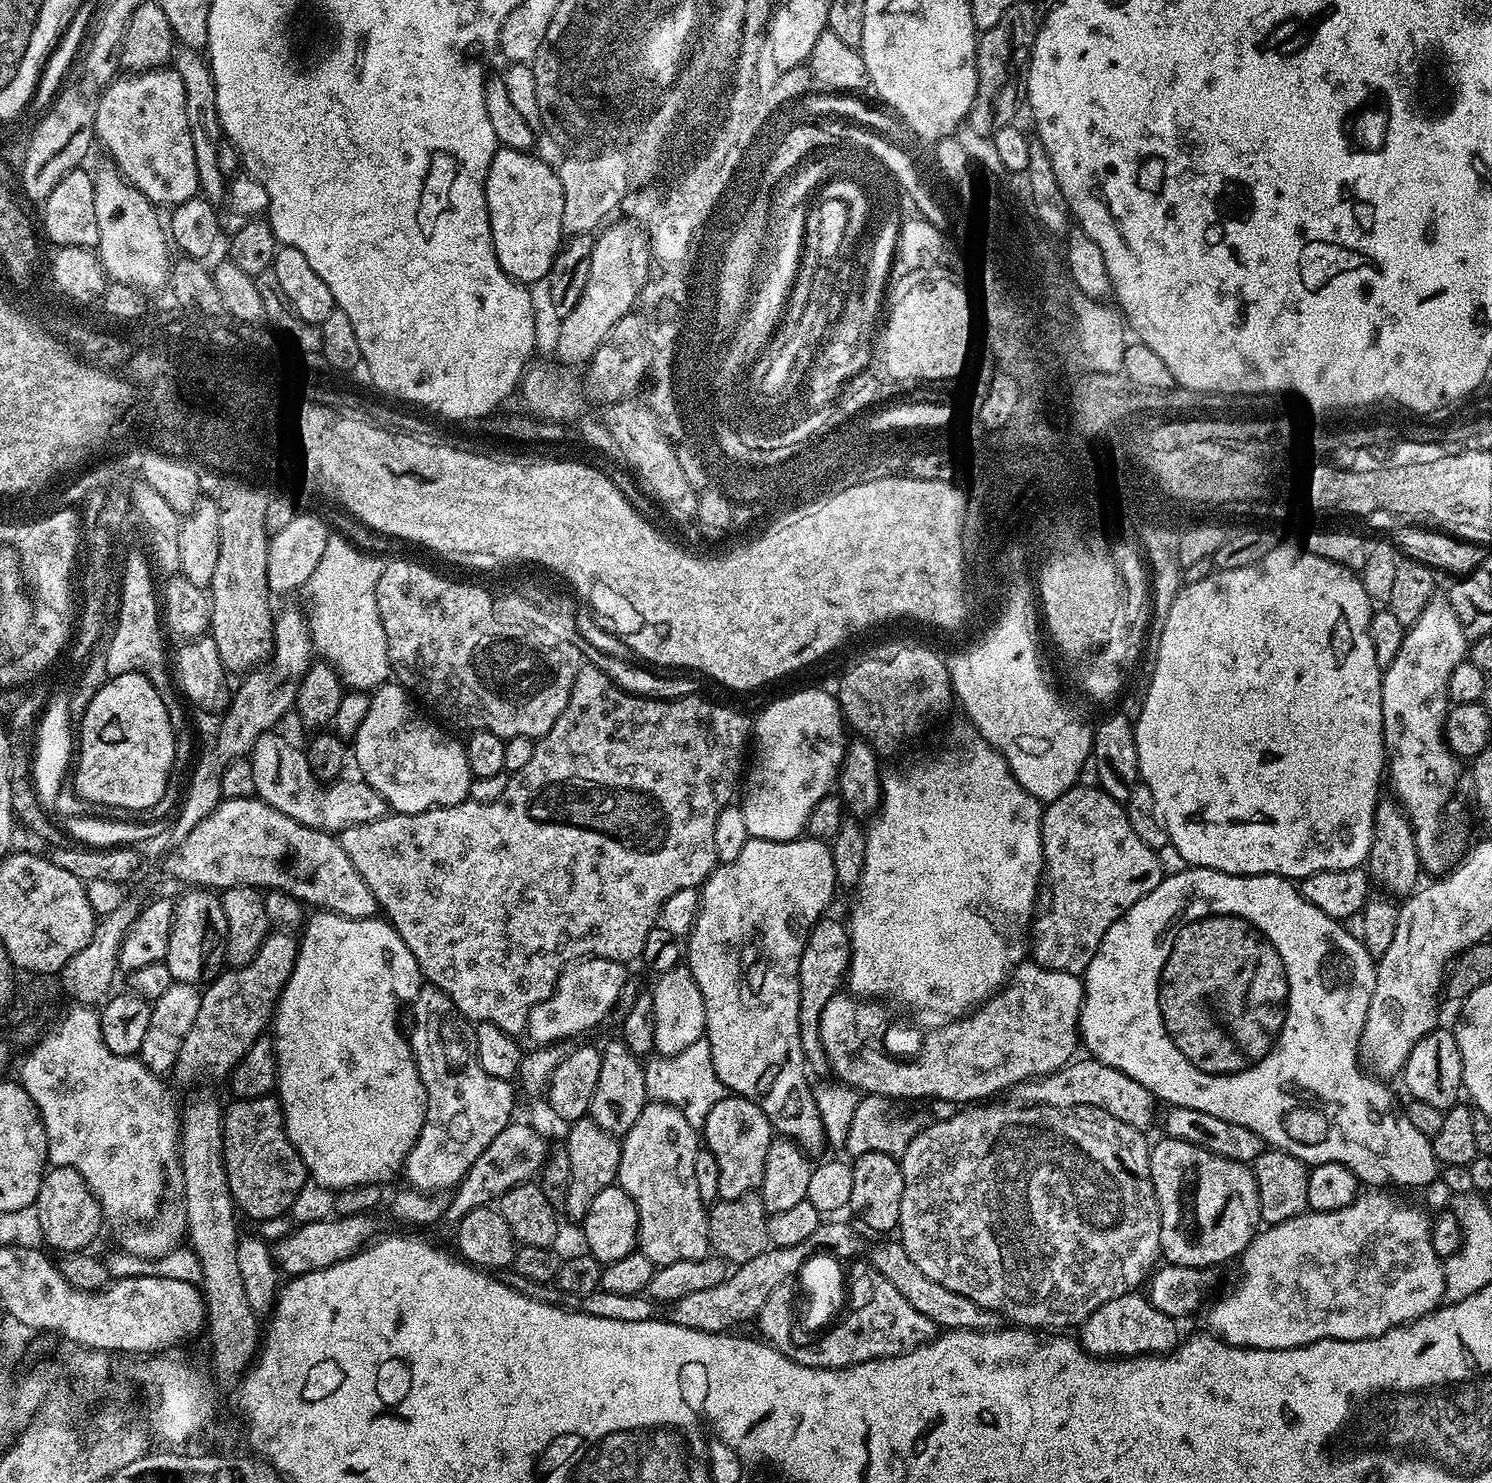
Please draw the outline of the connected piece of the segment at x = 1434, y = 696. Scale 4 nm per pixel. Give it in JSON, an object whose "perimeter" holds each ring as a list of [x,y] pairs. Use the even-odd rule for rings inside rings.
{"perimeter":[[[1433,595],[1432,601],[1422,610],[1404,634],[1402,650],[1398,650],[1398,658],[1383,669],[1380,689],[1382,690],[1382,722],[1384,723],[1384,750],[1396,752],[1396,760],[1387,757],[1386,776],[1392,779],[1395,799],[1404,808],[1404,813],[1412,821],[1412,834],[1416,843],[1420,867],[1425,873],[1447,874],[1464,859],[1469,851],[1468,836],[1460,828],[1448,825],[1448,816],[1444,811],[1456,792],[1456,783],[1460,780],[1461,761],[1448,750],[1448,741],[1444,739],[1444,723],[1448,717],[1450,701],[1448,699],[1448,679],[1454,674],[1454,666],[1466,659],[1464,652],[1470,644],[1469,637],[1464,634],[1464,627],[1458,622],[1458,614],[1454,614],[1454,606],[1443,595]]]}

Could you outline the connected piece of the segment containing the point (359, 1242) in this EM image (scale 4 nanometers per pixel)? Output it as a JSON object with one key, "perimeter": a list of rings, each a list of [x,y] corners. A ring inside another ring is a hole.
{"perimeter":[[[357,1213],[355,1216],[329,1218],[301,1224],[275,1243],[273,1259],[277,1267],[287,1276],[301,1276],[316,1269],[325,1269],[340,1261],[348,1260],[361,1251],[376,1235],[376,1224],[371,1215]]]}

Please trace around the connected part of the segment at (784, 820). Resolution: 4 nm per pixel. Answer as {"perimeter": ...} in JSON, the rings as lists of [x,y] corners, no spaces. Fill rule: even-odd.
{"perimeter":[[[820,688],[792,692],[761,710],[760,717],[754,720],[754,751],[742,784],[742,807],[749,837],[794,840],[807,829],[814,806],[837,783],[846,747],[844,732],[846,721],[839,699]]]}

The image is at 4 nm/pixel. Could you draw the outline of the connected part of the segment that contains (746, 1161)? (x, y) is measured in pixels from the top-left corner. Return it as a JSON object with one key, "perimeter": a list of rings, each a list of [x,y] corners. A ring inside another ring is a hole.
{"perimeter":[[[728,1094],[708,1112],[702,1127],[707,1151],[714,1154],[718,1162],[719,1194],[721,1200],[741,1197],[742,1194],[757,1191],[765,1169],[766,1154],[774,1139],[774,1129],[761,1108],[748,1099]]]}

